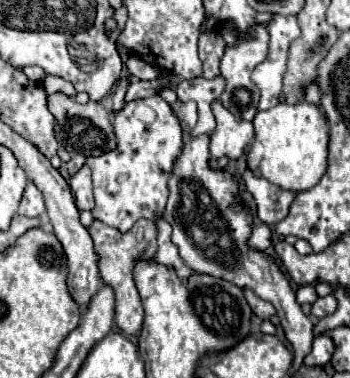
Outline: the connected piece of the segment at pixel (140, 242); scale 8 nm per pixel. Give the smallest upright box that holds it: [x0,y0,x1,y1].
[89,219,157,335]

